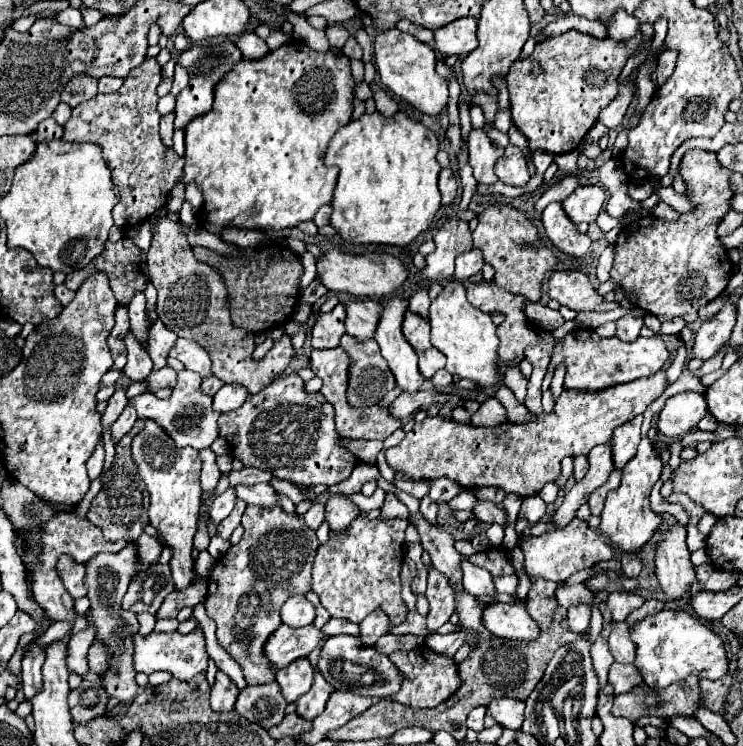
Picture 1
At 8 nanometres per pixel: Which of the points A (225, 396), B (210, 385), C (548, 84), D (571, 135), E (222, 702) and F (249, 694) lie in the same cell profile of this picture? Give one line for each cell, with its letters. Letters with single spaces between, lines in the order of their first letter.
A
B
C D
E
F

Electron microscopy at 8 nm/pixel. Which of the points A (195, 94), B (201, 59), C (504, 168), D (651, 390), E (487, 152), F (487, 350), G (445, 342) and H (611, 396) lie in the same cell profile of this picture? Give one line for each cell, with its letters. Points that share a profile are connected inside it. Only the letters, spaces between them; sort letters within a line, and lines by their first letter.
A B
C
D H
E
F G

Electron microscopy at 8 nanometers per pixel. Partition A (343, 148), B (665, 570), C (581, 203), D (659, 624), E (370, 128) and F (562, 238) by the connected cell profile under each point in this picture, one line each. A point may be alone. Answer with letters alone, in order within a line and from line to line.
A E
B
C
D
F

